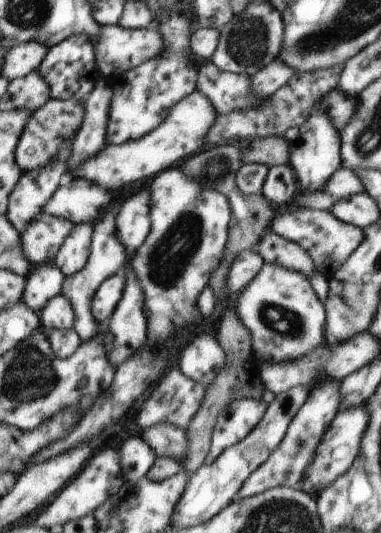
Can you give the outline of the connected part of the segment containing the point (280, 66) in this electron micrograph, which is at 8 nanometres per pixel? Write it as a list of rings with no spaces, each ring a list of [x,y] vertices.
[[[276,59],[251,77],[251,94],[264,99],[285,86],[295,74],[295,69],[284,60]]]

